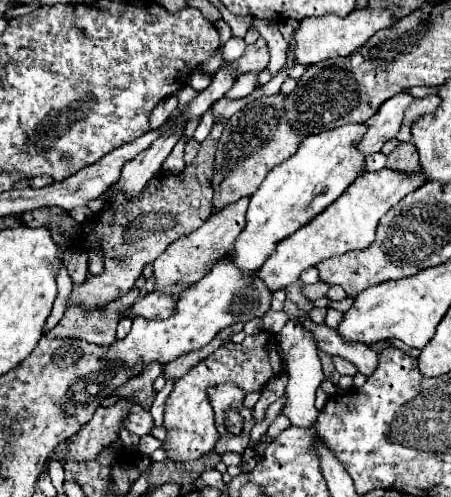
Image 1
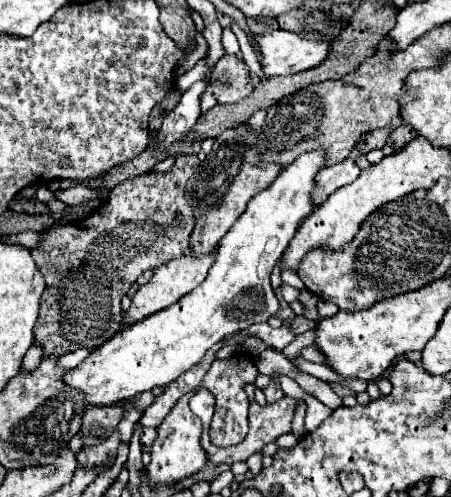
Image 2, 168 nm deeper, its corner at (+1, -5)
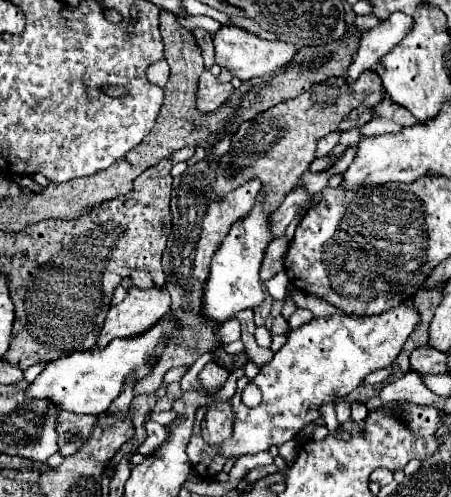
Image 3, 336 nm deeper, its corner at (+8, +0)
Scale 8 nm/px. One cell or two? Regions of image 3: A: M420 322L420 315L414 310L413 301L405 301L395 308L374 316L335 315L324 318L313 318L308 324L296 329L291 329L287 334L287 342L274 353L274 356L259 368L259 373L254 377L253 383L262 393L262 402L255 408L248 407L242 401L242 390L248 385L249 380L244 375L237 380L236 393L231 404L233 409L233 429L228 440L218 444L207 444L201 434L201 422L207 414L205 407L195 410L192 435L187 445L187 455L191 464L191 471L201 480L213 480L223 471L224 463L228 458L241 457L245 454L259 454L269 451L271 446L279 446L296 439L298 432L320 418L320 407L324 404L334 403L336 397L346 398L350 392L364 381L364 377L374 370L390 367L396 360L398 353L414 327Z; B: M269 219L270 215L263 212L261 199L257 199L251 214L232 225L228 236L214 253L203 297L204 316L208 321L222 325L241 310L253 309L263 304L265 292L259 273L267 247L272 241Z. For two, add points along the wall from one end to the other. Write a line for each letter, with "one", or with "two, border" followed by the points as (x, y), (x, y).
A: one
B: one

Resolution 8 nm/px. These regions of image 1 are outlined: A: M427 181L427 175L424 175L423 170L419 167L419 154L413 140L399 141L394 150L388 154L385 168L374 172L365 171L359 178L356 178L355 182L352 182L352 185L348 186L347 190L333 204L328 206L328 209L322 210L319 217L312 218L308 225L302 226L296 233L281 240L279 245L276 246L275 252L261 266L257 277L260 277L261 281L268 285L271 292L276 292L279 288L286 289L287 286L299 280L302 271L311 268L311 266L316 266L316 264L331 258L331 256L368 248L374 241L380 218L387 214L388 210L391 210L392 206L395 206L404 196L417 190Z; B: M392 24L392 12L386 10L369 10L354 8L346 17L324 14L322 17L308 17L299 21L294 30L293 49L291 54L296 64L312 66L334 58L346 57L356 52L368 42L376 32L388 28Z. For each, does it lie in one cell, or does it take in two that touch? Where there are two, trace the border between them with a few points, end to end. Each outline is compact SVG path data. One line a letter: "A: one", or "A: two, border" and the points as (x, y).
A: two, border (386, 168), (407, 173), (411, 173), (419, 168)
B: one

